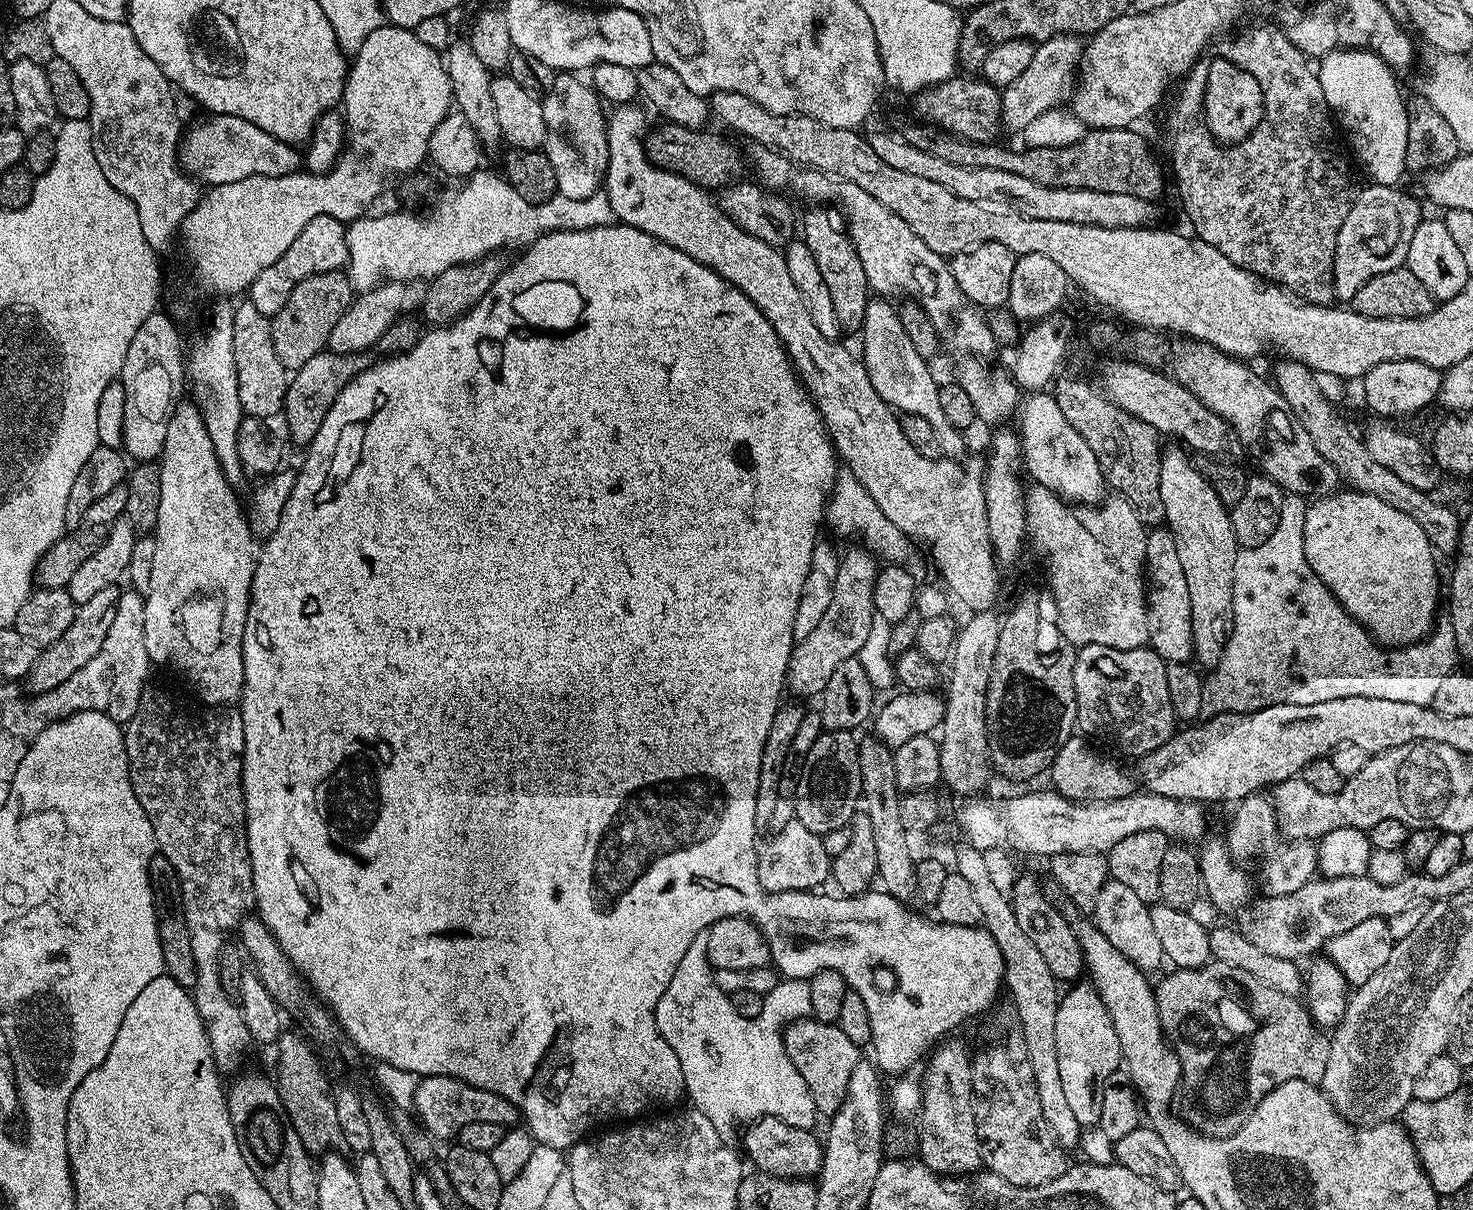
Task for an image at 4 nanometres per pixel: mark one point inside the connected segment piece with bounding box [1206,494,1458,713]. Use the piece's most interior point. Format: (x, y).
(1290, 642)

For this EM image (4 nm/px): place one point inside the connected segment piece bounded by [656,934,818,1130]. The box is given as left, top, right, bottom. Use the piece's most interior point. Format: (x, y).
(734, 1069)

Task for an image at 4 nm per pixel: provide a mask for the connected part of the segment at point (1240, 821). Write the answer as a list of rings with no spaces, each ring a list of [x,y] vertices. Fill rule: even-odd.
[[[1253,794],[1248,796],[1245,800],[1239,801],[1235,808],[1236,813],[1232,816],[1232,825],[1228,828],[1228,836],[1226,835],[1228,855],[1236,862],[1256,860],[1256,868],[1260,871],[1260,884],[1264,887],[1262,890],[1264,896],[1294,894],[1294,890],[1306,886],[1306,882],[1310,882],[1317,875],[1316,844],[1310,840],[1285,840],[1278,830],[1276,816],[1272,812],[1272,802],[1267,795]]]

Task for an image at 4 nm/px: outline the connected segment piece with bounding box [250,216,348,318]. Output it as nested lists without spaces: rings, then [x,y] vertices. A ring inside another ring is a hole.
[[[333,216],[314,218],[314,222],[306,225],[302,234],[298,234],[298,238],[294,238],[294,242],[290,242],[290,250],[286,250],[286,254],[282,254],[282,258],[278,258],[278,262],[266,266],[266,270],[262,270],[262,274],[258,274],[258,278],[254,278],[250,289],[252,304],[258,306],[258,310],[262,310],[262,314],[266,314],[270,318],[276,316],[278,310],[282,310],[282,306],[286,306],[286,298],[290,298],[290,290],[294,290],[294,286],[298,286],[298,282],[302,282],[314,274],[343,269],[347,262],[348,230],[345,221]]]

